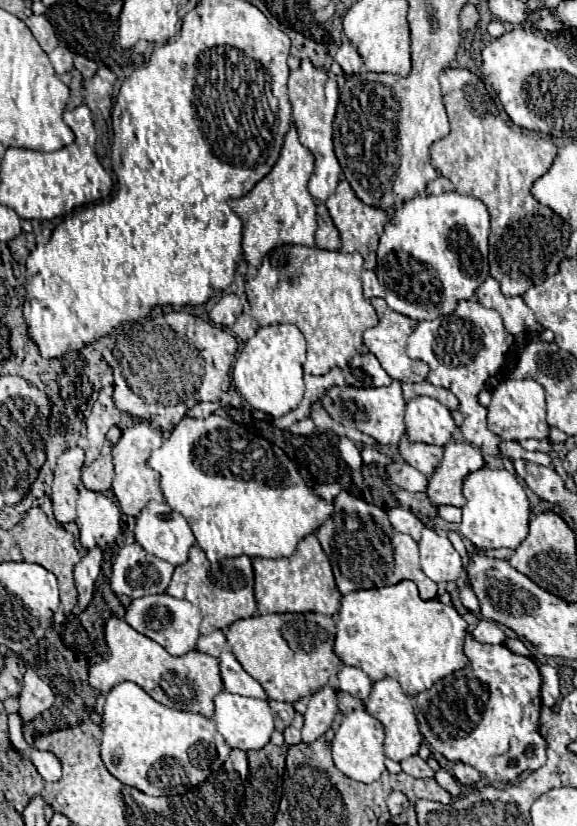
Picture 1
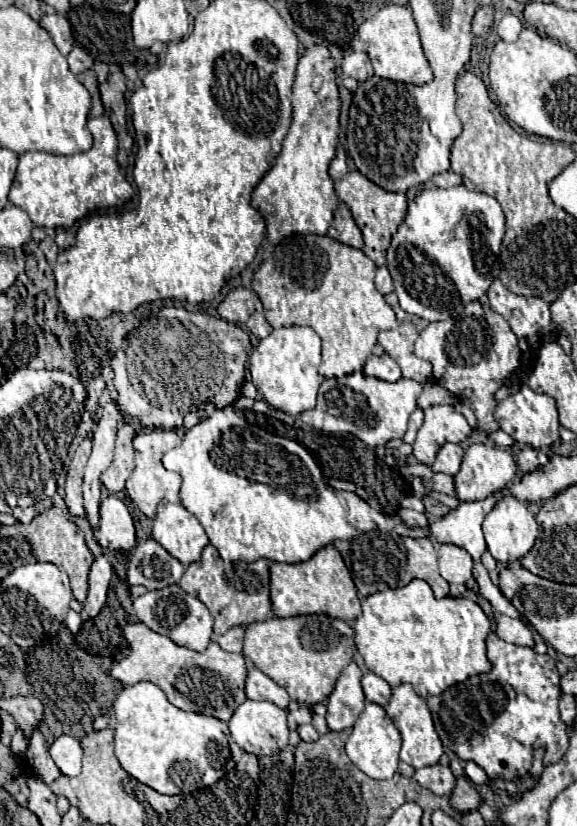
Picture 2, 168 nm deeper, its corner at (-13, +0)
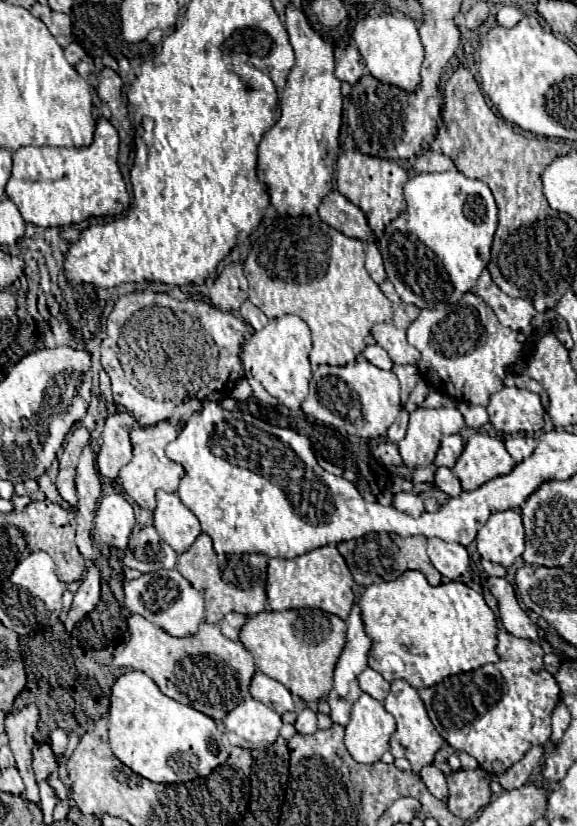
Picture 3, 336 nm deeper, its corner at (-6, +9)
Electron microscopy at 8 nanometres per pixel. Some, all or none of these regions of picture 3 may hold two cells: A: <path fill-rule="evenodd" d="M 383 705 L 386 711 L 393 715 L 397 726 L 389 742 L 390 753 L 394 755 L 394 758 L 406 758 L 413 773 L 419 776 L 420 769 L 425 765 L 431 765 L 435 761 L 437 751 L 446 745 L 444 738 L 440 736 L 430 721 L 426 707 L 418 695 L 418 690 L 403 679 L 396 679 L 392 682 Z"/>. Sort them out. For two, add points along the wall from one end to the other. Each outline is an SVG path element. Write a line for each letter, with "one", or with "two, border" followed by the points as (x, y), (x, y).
A: one

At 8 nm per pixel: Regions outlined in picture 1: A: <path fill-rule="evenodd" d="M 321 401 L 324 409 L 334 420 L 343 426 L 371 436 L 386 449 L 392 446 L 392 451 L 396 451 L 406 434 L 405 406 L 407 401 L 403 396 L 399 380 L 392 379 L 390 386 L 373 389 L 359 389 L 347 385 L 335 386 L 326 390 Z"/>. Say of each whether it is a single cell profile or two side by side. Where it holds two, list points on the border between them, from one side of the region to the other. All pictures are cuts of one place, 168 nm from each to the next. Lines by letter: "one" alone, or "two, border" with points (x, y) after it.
A: one

